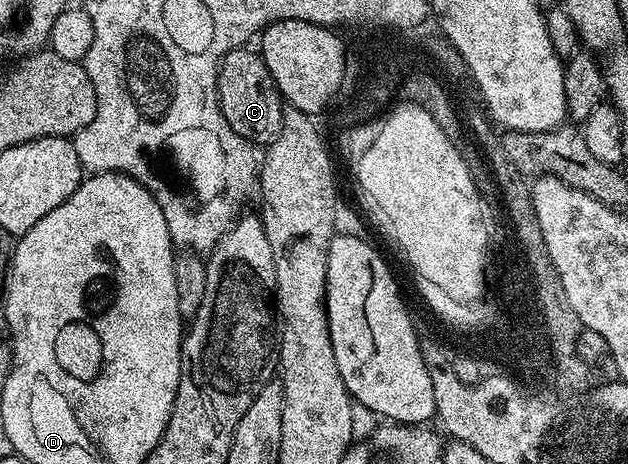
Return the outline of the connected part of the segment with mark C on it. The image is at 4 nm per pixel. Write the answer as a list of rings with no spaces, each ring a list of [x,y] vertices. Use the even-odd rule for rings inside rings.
[[[240,48],[228,52],[219,62],[215,91],[219,93],[221,112],[225,120],[229,120],[229,128],[233,128],[237,136],[252,144],[269,144],[281,132],[285,109],[283,96],[275,86],[269,68],[256,51],[254,54],[251,48]]]

